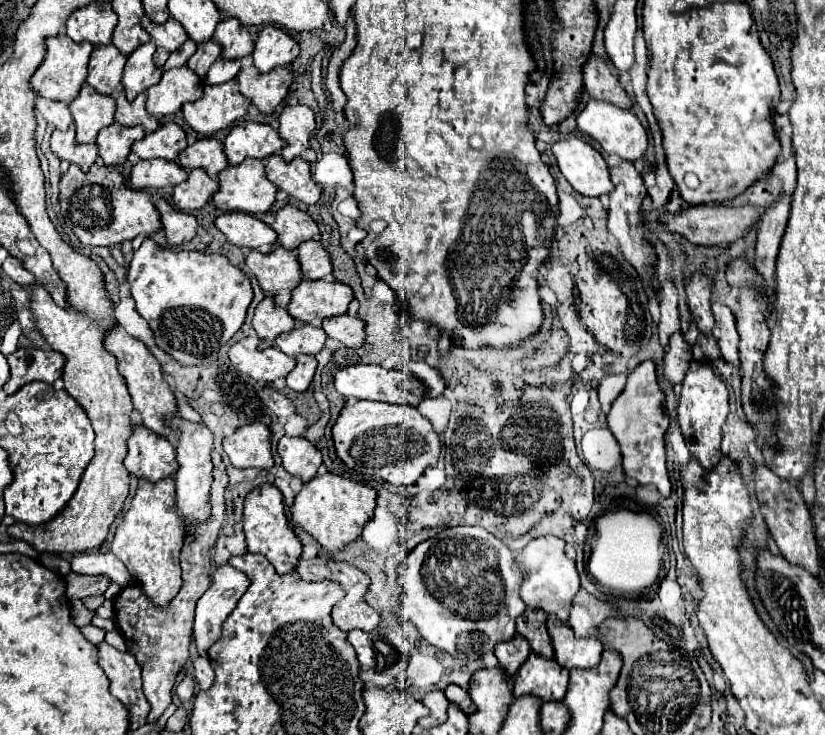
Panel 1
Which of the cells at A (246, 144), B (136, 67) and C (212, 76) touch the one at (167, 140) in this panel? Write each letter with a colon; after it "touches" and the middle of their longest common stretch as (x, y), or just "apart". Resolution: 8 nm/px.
A: apart
B: apart
C: apart

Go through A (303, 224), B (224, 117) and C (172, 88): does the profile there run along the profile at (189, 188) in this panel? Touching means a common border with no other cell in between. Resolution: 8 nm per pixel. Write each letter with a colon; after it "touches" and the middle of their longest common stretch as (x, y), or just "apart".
A: apart
B: apart
C: apart

